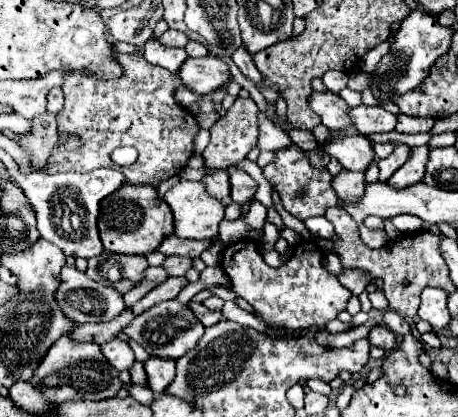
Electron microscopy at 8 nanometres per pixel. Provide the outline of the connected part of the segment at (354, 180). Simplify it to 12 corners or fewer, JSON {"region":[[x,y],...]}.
{"region":[[342,170],[334,182],[340,202],[358,202],[364,174]]}

